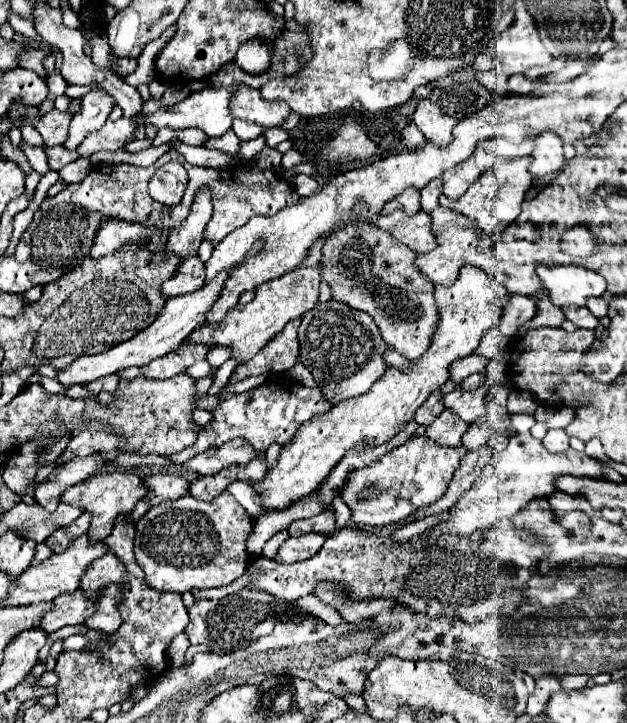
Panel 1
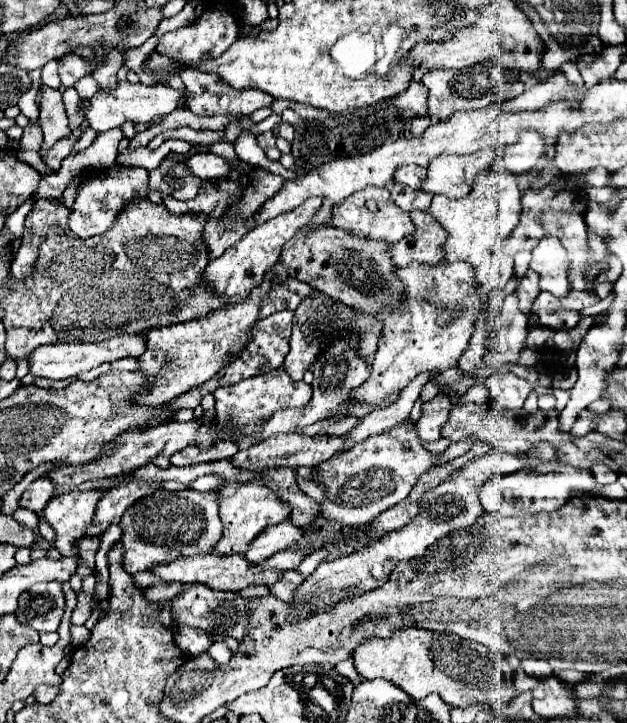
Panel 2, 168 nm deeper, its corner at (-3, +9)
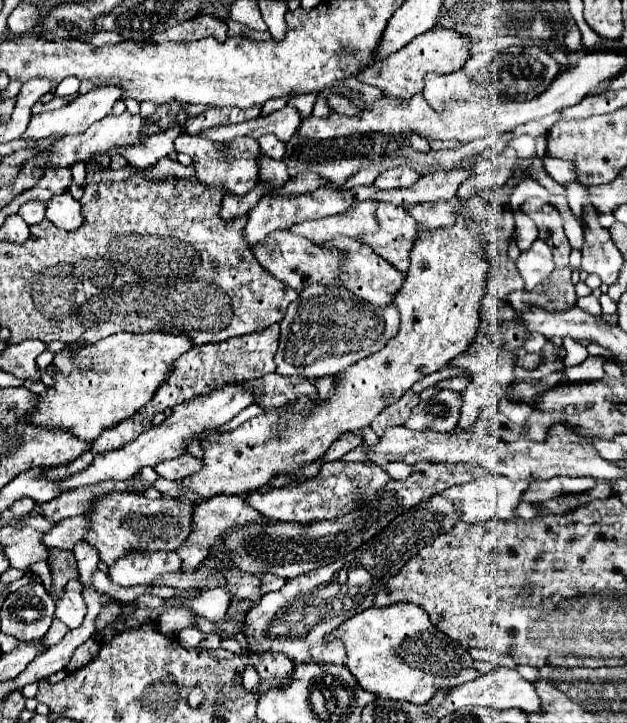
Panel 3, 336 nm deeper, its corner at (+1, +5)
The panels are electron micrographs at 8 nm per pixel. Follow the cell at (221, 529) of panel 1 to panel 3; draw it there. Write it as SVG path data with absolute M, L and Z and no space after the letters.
M110 490L108 494L100 494L98 498L92 500L92 506L84 512L84 516L90 522L88 534L84 534L84 542L94 546L100 554L100 560L106 562L106 566L112 566L122 554L128 550L176 550L178 546L184 544L184 540L190 534L190 524L192 524L192 506L186 502L176 502L172 498L160 498L160 500L148 500L142 494L134 492L120 492L120 490Z

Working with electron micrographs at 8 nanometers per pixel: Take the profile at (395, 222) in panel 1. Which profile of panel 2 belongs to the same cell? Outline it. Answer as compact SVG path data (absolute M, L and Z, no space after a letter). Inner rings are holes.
M366 188L360 190L356 194L352 194L350 198L346 198L342 204L338 204L334 208L334 218L330 226L340 226L344 230L350 230L354 234L364 234L376 240L386 240L386 242L400 242L400 238L406 238L408 234L412 234L412 218L408 212L402 212L392 200L386 188ZM368 200L374 200L374 210L370 210L366 206Z

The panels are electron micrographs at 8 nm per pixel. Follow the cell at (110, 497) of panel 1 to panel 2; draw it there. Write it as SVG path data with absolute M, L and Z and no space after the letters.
M106 490L64 492L60 496L54 496L48 502L46 510L42 510L40 516L44 516L56 530L54 546L60 554L78 554L76 542L84 538L84 530L88 530L92 524L96 502L104 498L104 492Z

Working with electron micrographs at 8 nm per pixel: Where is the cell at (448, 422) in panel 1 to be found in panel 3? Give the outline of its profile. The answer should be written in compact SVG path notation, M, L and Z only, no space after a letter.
M442 390L430 400L422 400L406 420L408 430L432 430L450 432L460 420L462 394L454 390Z

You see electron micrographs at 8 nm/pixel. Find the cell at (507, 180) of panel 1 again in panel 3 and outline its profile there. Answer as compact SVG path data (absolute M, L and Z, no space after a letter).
M462 216L458 218L458 222L454 226L432 230L424 238L420 238L418 244L414 244L412 254L410 254L412 264L406 274L406 282L402 284L402 288L394 296L394 304L398 306L400 316L402 316L398 336L392 338L380 352L348 366L348 370L344 370L340 376L336 376L336 390L328 402L320 404L316 400L302 398L300 402L296 402L296 406L292 406L292 410L286 410L286 412L270 410L270 412L264 412L264 414L244 422L236 430L212 434L208 438L200 438L200 446L204 450L202 468L198 472L178 480L178 486L182 492L182 496L178 500L192 502L196 506L216 494L228 494L228 496L238 494L240 496L240 494L248 494L252 490L262 488L264 484L268 484L268 480L274 474L296 472L298 468L324 456L326 450L330 448L330 444L340 434L344 434L348 430L358 430L362 426L370 426L372 418L376 418L380 414L380 410L384 410L386 406L396 402L406 390L412 388L414 382L418 382L426 374L432 374L432 372L444 368L454 356L462 354L468 348L470 340L474 340L474 336L478 334L478 322L480 322L478 310L480 310L480 302L486 294L486 280L488 280L488 270L490 270L488 260L484 260L484 256L482 256L482 244L486 240L488 238L472 232L466 226L466 220Z

